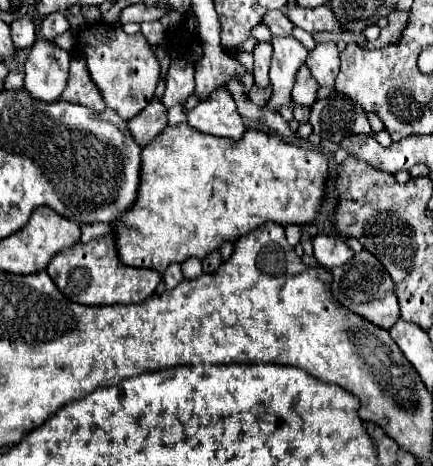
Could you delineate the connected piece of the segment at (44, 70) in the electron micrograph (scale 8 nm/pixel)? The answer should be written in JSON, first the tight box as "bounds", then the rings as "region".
{"bounds":[25,40,69,102],"region":[[[35,40],[25,60],[25,90],[43,102],[55,102],[67,84],[69,52],[51,40]]]}

